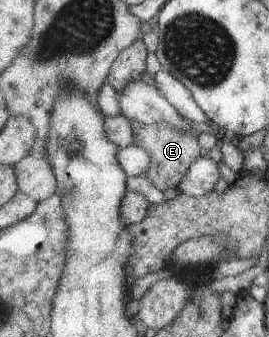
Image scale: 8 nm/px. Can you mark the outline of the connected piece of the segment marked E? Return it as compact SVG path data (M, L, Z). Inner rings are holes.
M138 120L131 121L134 143L146 150L151 155L151 168L147 173L147 179L161 192L169 189L177 190L184 176L191 167L203 156L202 146L195 135L178 131L167 123L144 125Z

